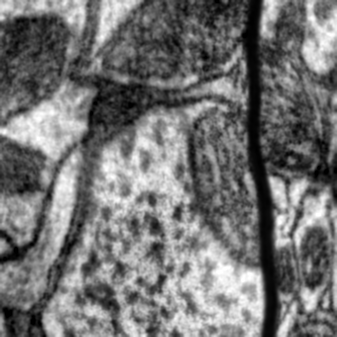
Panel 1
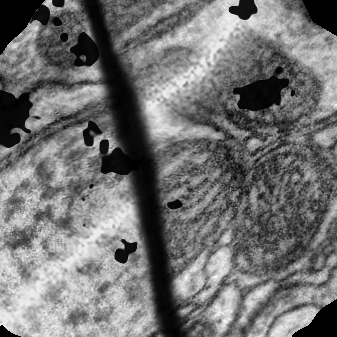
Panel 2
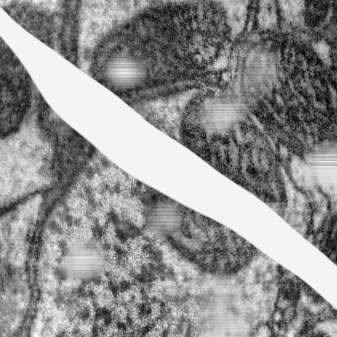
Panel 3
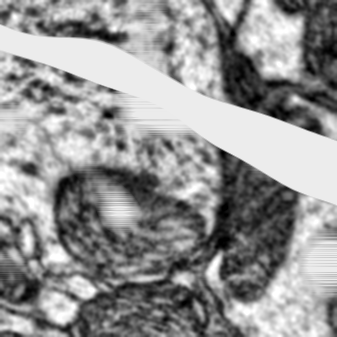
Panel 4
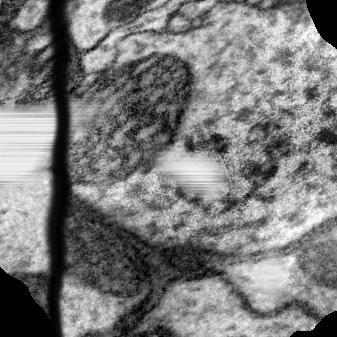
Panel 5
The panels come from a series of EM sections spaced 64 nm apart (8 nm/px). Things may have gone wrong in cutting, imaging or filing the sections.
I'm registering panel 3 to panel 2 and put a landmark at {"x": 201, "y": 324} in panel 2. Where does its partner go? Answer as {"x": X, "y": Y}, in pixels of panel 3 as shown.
{"x": 336, "y": 221}

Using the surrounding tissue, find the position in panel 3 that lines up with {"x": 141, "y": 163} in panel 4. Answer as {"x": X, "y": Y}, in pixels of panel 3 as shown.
{"x": 145, "y": 223}

